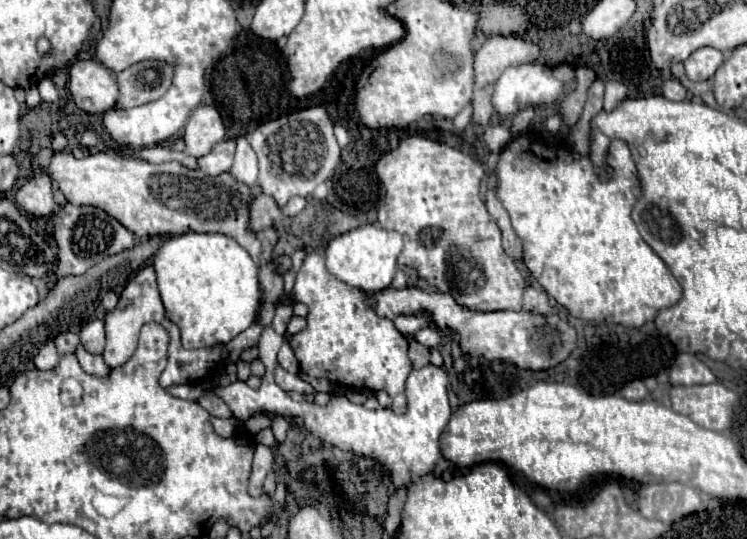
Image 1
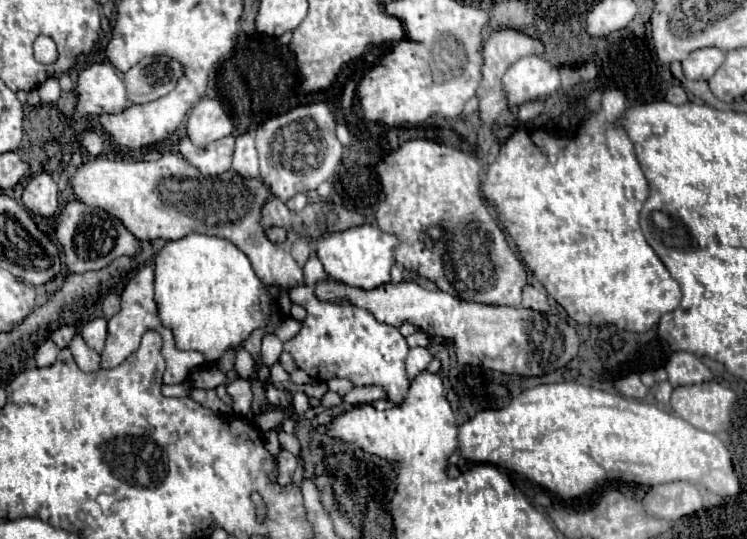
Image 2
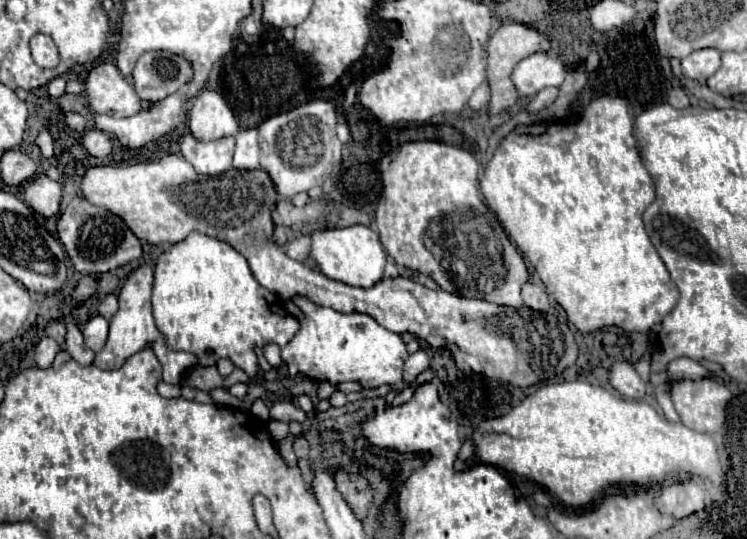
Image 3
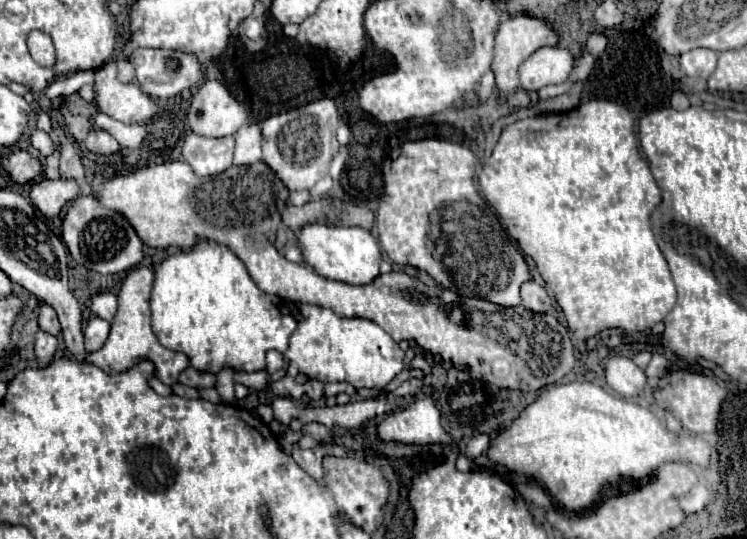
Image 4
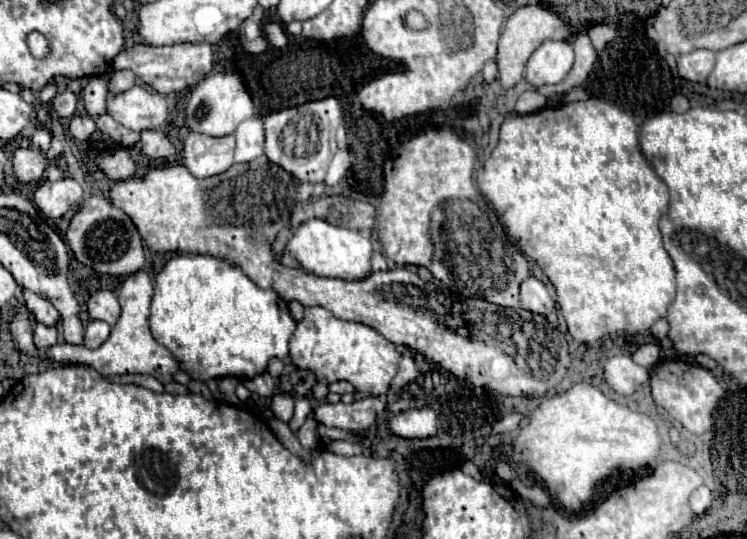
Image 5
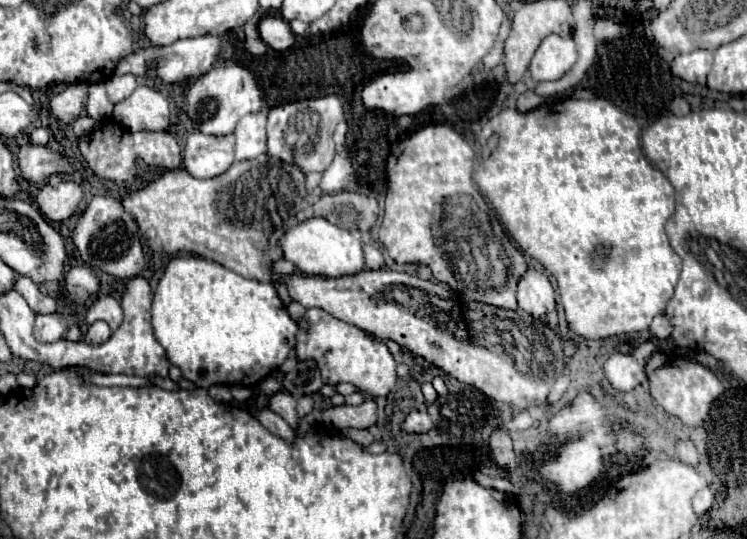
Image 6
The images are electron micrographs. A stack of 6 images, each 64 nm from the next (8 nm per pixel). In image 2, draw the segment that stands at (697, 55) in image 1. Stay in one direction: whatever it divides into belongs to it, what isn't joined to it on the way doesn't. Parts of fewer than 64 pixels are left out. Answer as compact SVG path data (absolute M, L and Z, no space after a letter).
M700 48L692 52L686 60L682 60L684 76L688 80L708 80L722 64L722 58L724 58L724 52L718 48Z

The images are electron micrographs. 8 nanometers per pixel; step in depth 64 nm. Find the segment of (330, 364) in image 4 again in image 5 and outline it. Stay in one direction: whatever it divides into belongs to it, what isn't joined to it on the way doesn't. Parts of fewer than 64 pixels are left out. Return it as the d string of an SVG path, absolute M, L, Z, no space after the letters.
M320 306L306 308L304 320L290 338L290 356L296 368L314 370L314 374L318 374L318 382L322 384L346 380L358 392L370 396L382 396L388 392L400 358L394 344L382 338L376 330L358 322L340 320Z

